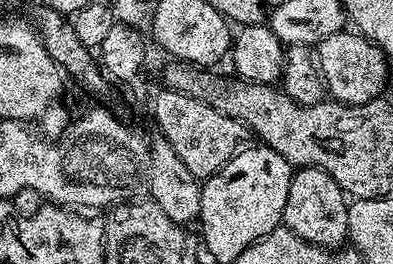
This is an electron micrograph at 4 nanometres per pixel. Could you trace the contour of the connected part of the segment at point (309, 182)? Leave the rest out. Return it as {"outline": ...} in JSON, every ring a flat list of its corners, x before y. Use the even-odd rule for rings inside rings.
{"outline":[[302,167,294,170,291,187,287,189,284,226,294,231,299,237,303,237,303,241,314,243,316,247,340,248,348,240,345,238,349,235,349,207,345,202,347,202,345,192,339,189,339,185,323,169]]}

